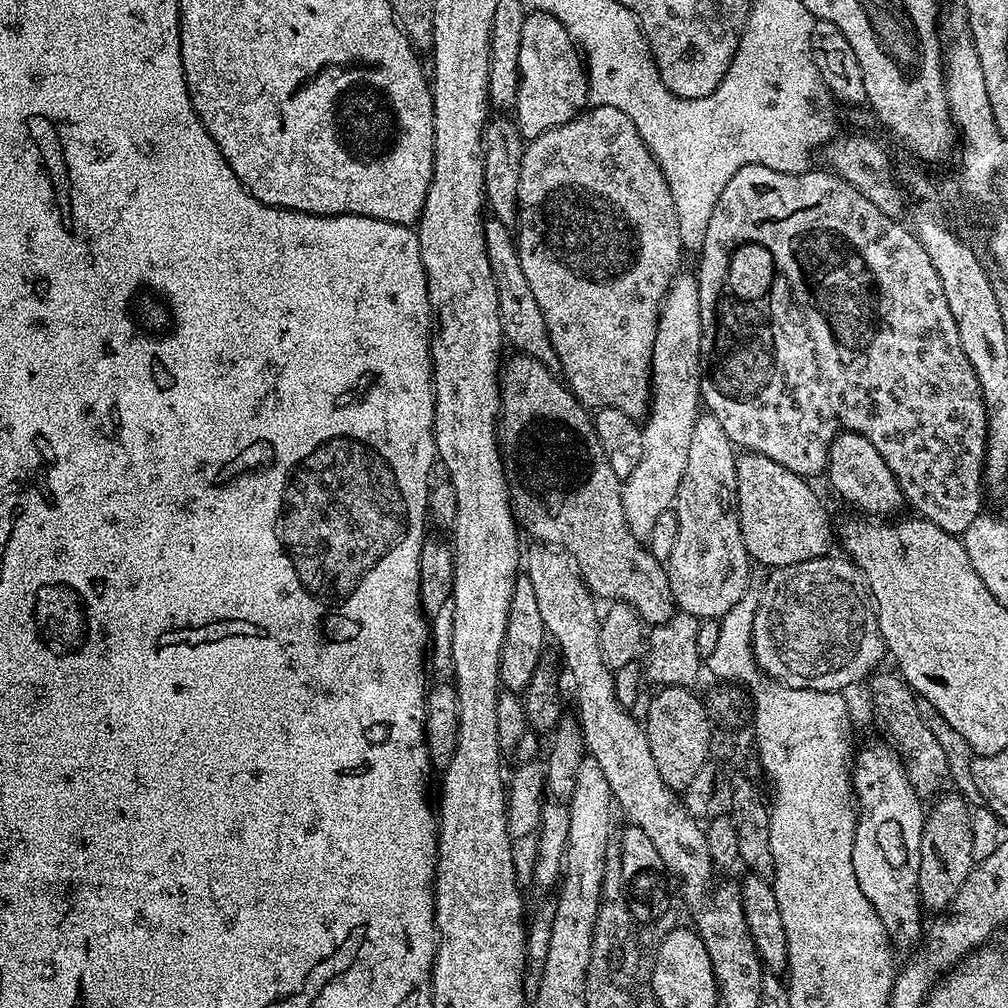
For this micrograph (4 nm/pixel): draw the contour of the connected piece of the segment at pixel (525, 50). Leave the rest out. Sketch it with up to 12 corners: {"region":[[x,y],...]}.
{"region":[[528,12],[514,123],[525,141],[585,111],[588,73],[566,26]]}

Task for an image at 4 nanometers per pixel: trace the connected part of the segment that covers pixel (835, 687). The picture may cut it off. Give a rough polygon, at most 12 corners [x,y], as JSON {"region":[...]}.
{"region":[[857,564],[771,569],[757,669],[843,693],[885,659]]}

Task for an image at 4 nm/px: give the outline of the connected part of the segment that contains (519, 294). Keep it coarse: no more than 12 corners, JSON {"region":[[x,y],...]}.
{"region":[[484,221],[498,318],[517,353],[557,367],[513,229]]}

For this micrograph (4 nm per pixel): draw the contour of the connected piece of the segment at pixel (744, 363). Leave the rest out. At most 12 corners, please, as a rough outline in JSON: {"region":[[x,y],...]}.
{"region":[[742,166],[698,253],[700,395],[805,478],[870,438],[982,514],[988,411],[911,227]]}

